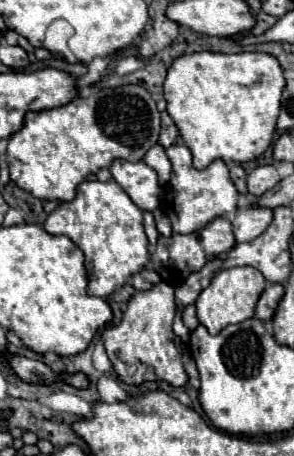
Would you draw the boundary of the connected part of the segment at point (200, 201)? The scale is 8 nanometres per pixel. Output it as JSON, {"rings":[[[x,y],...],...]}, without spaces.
{"rings":[[[171,145],[167,149],[167,157],[173,165],[173,171],[171,171],[171,179],[165,187],[163,211],[171,221],[173,233],[183,233],[183,235],[195,233],[195,231],[203,229],[203,225],[207,225],[209,221],[235,213],[239,193],[229,177],[227,165],[221,159],[215,159],[209,167],[199,171],[191,165],[191,151],[185,145]]]}

